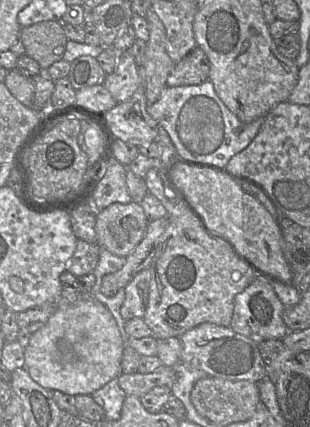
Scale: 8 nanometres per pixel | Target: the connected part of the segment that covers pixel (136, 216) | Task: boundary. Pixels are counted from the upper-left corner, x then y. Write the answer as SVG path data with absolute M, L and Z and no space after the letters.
M113 203L97 210L97 245L114 255L127 257L144 237L148 223L140 203Z

